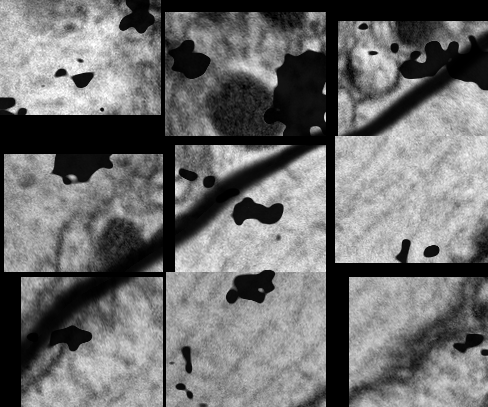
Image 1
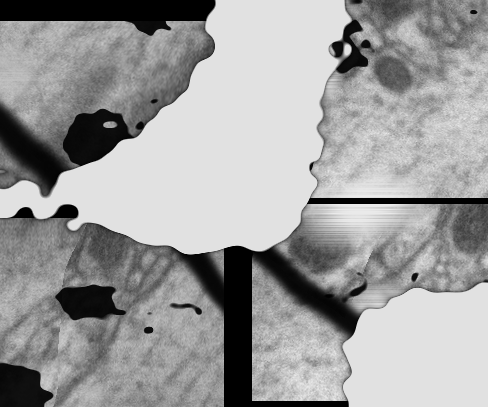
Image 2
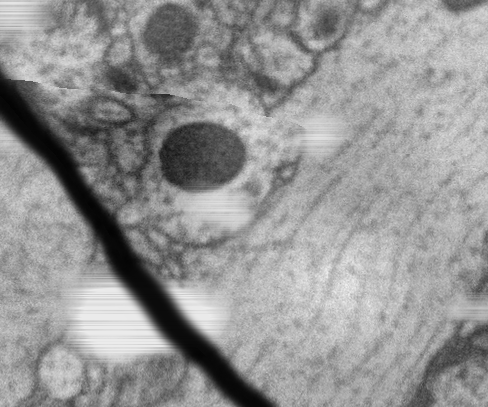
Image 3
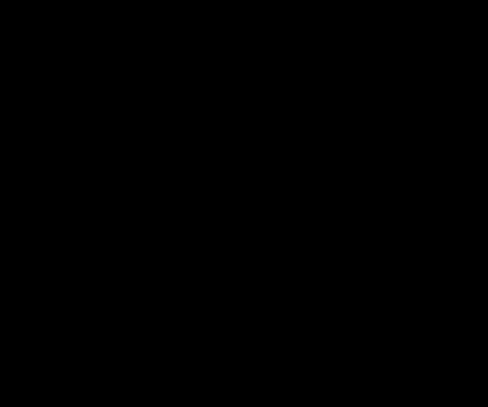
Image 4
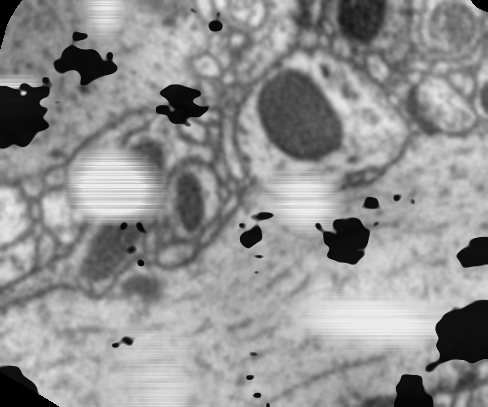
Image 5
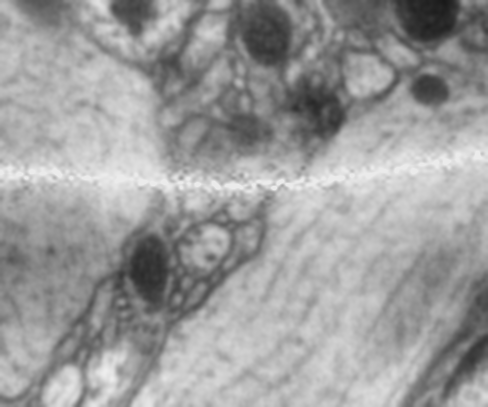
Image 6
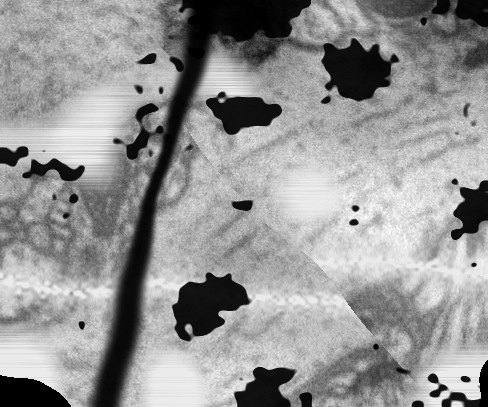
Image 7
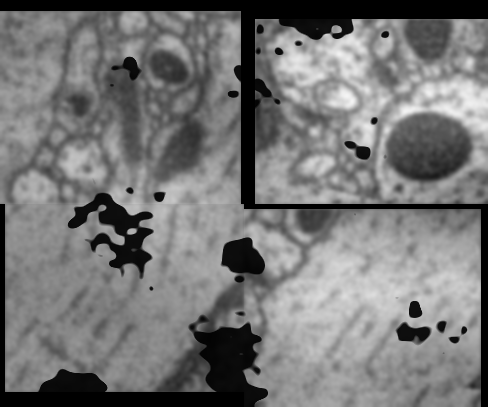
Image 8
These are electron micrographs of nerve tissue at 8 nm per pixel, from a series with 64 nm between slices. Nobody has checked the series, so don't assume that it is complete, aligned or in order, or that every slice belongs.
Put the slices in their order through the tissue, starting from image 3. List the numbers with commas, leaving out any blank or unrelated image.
3, 8, 5, 1, 7, 6, 2

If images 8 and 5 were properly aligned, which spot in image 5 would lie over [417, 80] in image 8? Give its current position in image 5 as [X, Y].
[326, 39]

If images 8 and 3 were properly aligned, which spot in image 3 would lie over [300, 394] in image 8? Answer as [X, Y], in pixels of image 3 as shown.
[336, 216]

